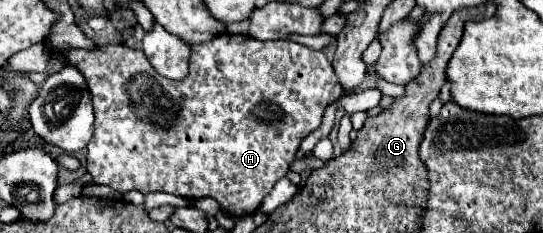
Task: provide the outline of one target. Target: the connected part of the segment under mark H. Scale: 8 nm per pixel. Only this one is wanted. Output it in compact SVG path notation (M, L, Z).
M223 33L223 35L219 35L219 37L215 37L207 43L191 47L189 75L181 81L163 79L151 67L151 63L143 55L143 51L137 51L137 49L131 49L131 47L125 47L125 45L101 45L95 51L69 49L63 63L79 67L79 71L85 75L85 79L89 83L89 91L91 91L91 99L93 99L93 107L95 107L95 133L93 133L91 143L87 145L87 171L93 175L93 183L109 185L111 189L115 189L119 193L137 189L143 195L153 193L153 191L165 191L165 193L181 195L181 197L187 197L187 199L211 197L219 203L219 207L225 213L235 215L235 217L255 213L255 209L261 205L263 197L271 191L275 181L281 179L289 171L289 165L295 159L295 153L297 153L301 141L321 125L323 111L343 95L343 87L341 87L331 63L323 55L323 51L313 51L305 45L299 45L299 43L291 41L291 39L285 39L285 41L255 41L247 35Z

